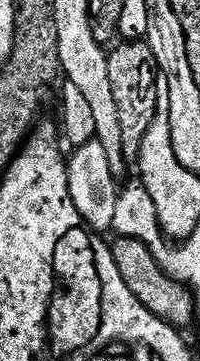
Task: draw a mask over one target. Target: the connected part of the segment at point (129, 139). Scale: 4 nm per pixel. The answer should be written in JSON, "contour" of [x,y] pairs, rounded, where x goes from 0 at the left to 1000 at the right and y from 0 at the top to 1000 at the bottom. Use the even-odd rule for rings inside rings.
{"contour":[[[605,119],[560,144],[540,150],[555,252],[575,291],[595,305],[620,440],[640,460],[665,463],[700,449],[710,388],[725,382],[745,352],[765,346],[770,321],[785,313],[795,194],[785,172],[765,163],[765,136],[730,133],[715,119]],[[725,330],[735,330],[740,352],[705,352],[705,341]]]}

